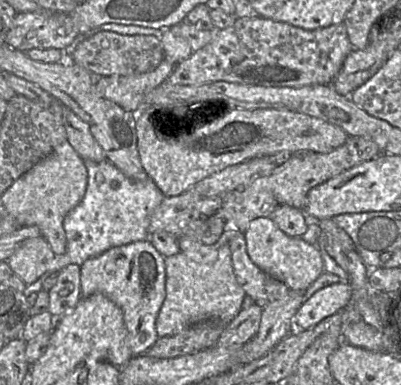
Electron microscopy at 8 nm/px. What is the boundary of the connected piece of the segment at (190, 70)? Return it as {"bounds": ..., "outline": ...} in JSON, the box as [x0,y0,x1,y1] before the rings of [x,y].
{"bounds":[166,16,353,88],"outline":[[[261,16],[251,17],[251,18],[235,18],[234,22],[224,28],[224,29],[215,29],[215,34],[213,39],[203,48],[194,51],[188,58],[184,59],[180,63],[178,63],[173,72],[168,76],[166,82],[173,85],[201,85],[204,83],[212,82],[212,81],[227,81],[234,82],[240,84],[248,84],[248,85],[257,85],[257,86],[271,86],[271,87],[292,87],[298,88],[306,85],[326,85],[331,84],[335,77],[340,72],[345,59],[353,50],[353,46],[351,45],[346,26],[345,24],[339,23],[335,25],[331,25],[328,27],[324,27],[316,30],[305,30],[300,27],[293,26],[291,24],[285,22],[278,22],[271,19],[263,18]]]}

